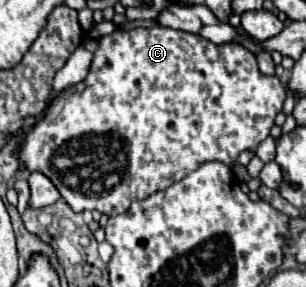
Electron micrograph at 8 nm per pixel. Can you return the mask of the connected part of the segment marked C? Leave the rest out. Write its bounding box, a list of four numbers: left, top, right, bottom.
[16,28,286,216]

